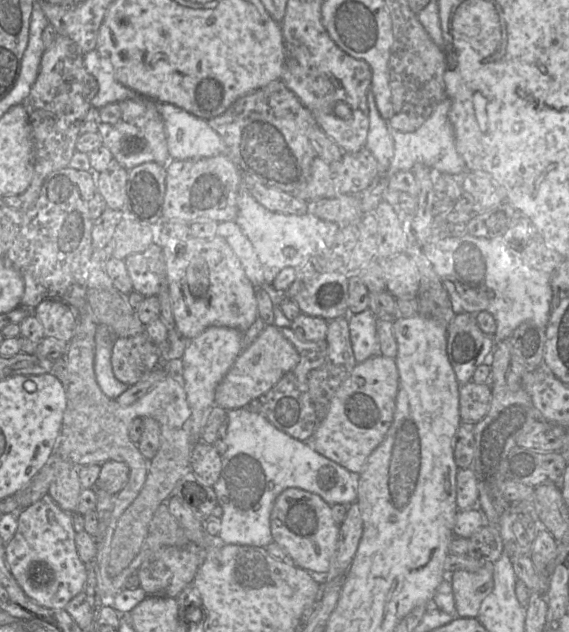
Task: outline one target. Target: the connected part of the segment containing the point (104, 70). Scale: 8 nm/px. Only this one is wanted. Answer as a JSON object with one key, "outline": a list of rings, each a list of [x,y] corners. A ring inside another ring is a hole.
{"outline":[[[101,57],[99,71],[93,77],[98,83],[98,92],[91,99],[91,105],[97,109],[110,103],[140,96],[137,92],[122,85],[115,79],[114,68],[107,58]]]}

